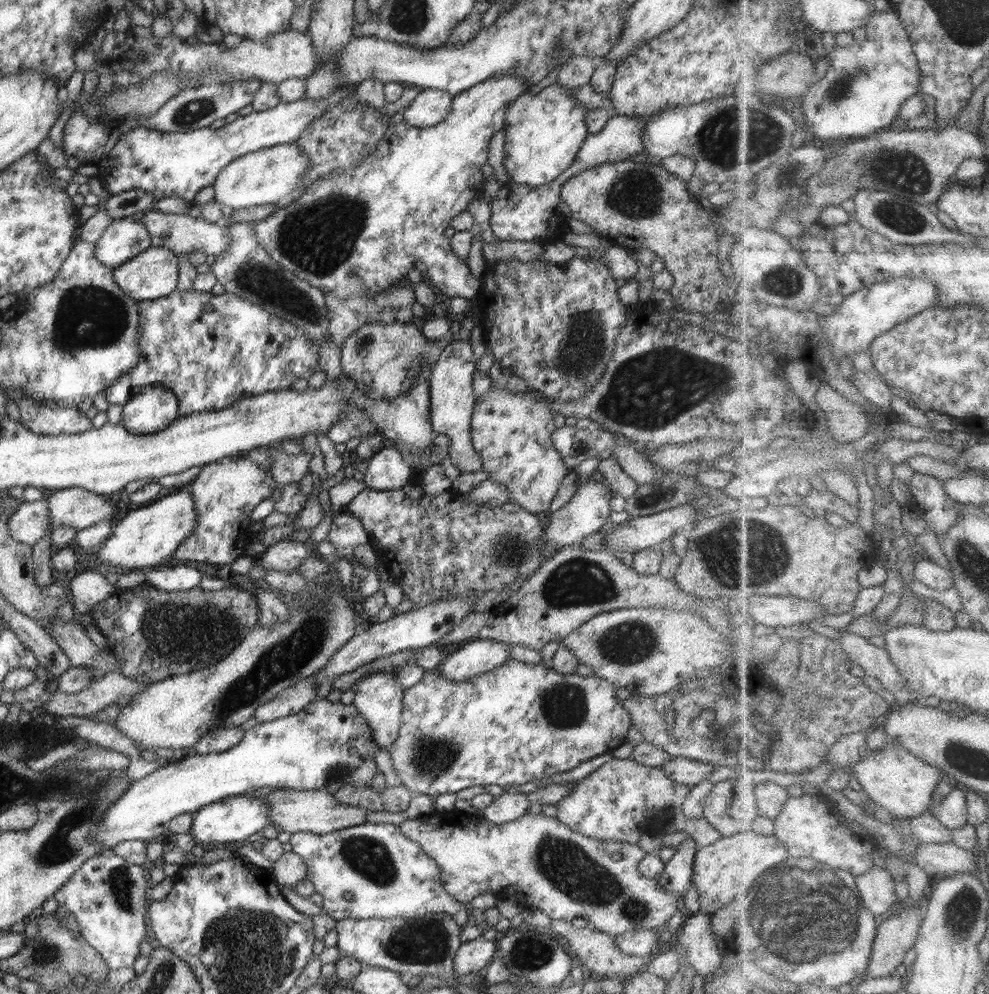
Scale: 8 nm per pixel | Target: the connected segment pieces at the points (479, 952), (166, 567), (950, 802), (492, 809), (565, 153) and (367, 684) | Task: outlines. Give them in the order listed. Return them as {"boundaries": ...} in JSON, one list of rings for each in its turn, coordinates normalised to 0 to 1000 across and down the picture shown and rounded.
{"boundaries":[[[[483,943],[465,951],[459,962],[459,977],[463,981],[489,978],[504,961],[498,947]]],[[[165,566],[159,571],[152,571],[148,576],[148,587],[166,595],[186,595],[198,592],[204,584],[200,571],[188,566]]],[[[969,790],[968,795],[956,802],[956,805],[944,815],[945,820],[963,835],[977,831],[981,827],[977,793]]],[[[511,797],[502,801],[495,811],[487,815],[485,823],[493,824],[499,829],[510,829],[530,821],[537,808],[534,801],[528,797]]],[[[564,82],[551,88],[542,96],[533,92],[526,99],[522,99],[514,107],[510,127],[508,127],[511,133],[509,165],[517,179],[516,184],[538,188],[551,187],[574,171],[580,163],[586,147],[596,137],[595,128],[593,128],[594,111],[595,109],[590,108],[588,104],[582,102],[577,90]]],[[[400,676],[395,678],[379,677],[364,684],[360,690],[360,699],[357,709],[359,714],[370,724],[372,731],[377,737],[380,748],[383,752],[393,751],[402,742],[402,736],[405,730],[406,709],[410,693],[401,684]]]]}

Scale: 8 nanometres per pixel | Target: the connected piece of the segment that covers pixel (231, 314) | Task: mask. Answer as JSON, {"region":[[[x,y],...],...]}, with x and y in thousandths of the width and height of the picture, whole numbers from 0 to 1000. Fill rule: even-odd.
{"region":[[[178,290],[168,300],[140,302],[139,308],[143,317],[140,336],[142,360],[138,362],[138,368],[127,372],[119,382],[106,390],[105,395],[111,406],[125,408],[142,392],[162,387],[180,399],[180,419],[190,419],[231,410],[247,399],[294,390],[299,380],[311,382],[319,374],[324,373],[322,352],[303,330],[238,296],[226,294],[217,297],[196,292],[186,294]]]}

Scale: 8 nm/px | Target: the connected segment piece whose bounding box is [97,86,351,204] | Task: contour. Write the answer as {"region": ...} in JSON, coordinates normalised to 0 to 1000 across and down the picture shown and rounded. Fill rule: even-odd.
{"region":[[[344,87],[336,97],[326,101],[305,100],[299,103],[284,103],[267,113],[255,112],[249,117],[229,124],[222,129],[200,129],[183,133],[164,133],[150,128],[135,128],[126,135],[105,159],[99,179],[109,185],[112,196],[142,190],[150,193],[158,202],[177,198],[188,204],[196,204],[198,195],[205,189],[215,187],[217,180],[235,161],[252,153],[270,150],[274,147],[293,145],[317,123],[332,107],[343,108],[344,101],[355,97],[354,90]]]}

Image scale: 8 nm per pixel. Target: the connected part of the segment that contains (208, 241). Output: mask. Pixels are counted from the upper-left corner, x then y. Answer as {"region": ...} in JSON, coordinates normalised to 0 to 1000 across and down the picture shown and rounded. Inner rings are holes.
{"region":[[[159,212],[148,213],[148,218],[144,220],[148,226],[150,234],[153,236],[154,248],[170,249],[178,257],[191,257],[200,254],[217,259],[231,253],[234,247],[234,236],[232,235],[231,225],[210,224],[207,223],[200,215],[193,214],[190,216],[167,215]]]}

